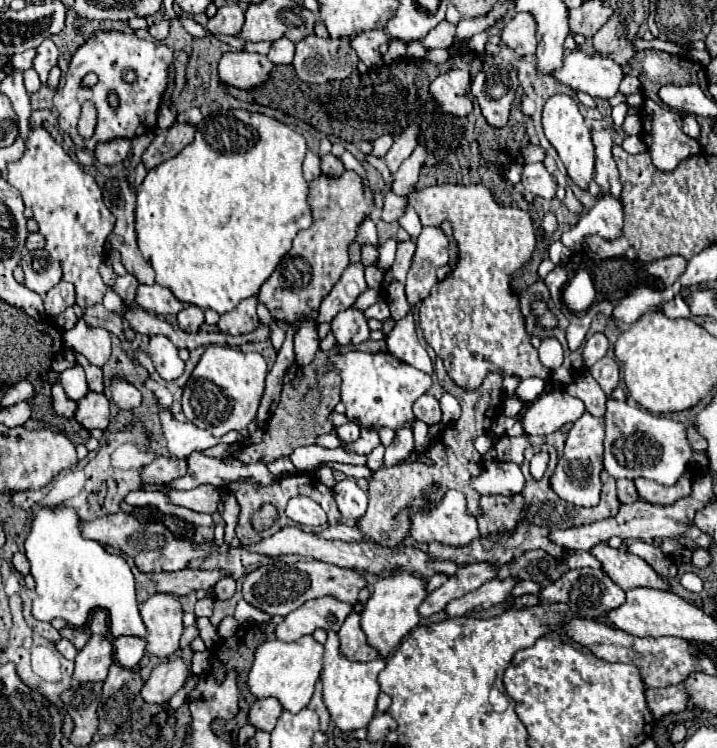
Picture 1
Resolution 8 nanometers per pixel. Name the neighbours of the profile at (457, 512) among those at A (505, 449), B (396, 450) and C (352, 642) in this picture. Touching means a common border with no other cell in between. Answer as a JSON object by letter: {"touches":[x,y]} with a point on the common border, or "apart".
{"A":"apart","B":"apart","C":"apart"}

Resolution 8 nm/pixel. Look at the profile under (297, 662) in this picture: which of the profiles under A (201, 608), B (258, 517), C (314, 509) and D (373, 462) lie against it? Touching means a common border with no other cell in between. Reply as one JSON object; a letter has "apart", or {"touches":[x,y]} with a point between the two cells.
{"A":"apart","B":"apart","C":"apart","D":"apart"}

